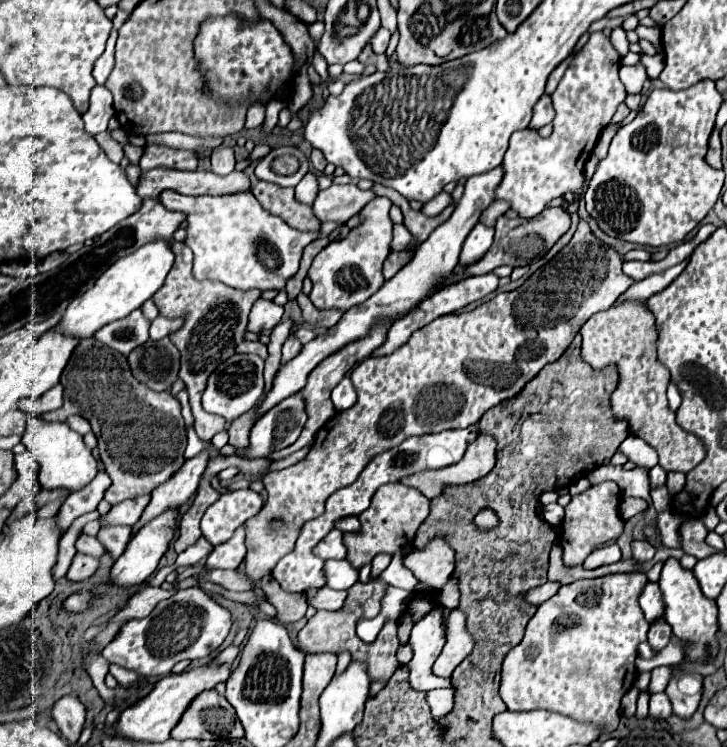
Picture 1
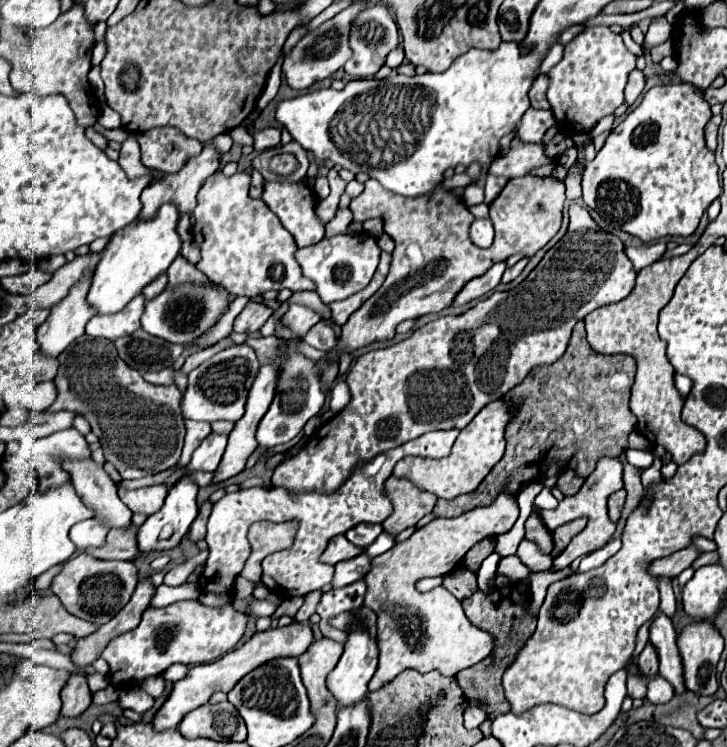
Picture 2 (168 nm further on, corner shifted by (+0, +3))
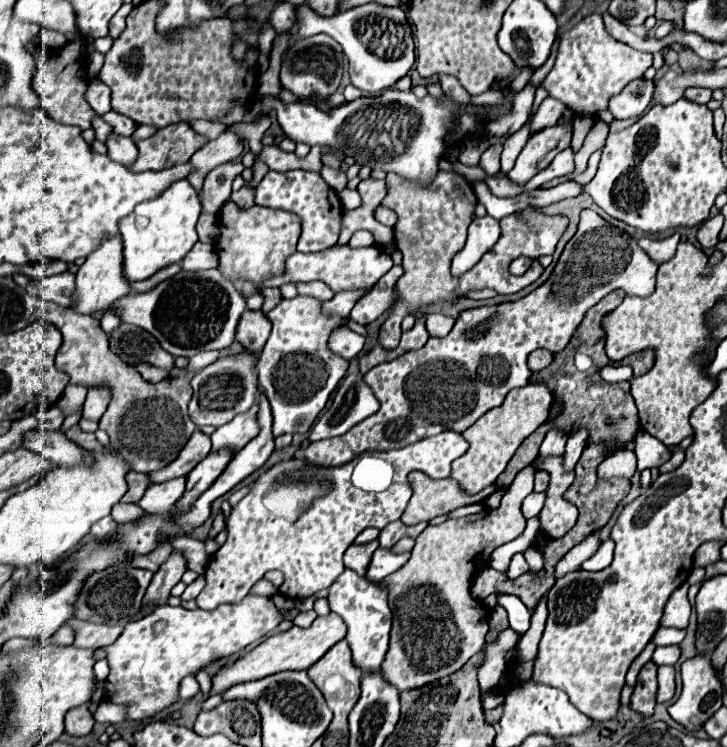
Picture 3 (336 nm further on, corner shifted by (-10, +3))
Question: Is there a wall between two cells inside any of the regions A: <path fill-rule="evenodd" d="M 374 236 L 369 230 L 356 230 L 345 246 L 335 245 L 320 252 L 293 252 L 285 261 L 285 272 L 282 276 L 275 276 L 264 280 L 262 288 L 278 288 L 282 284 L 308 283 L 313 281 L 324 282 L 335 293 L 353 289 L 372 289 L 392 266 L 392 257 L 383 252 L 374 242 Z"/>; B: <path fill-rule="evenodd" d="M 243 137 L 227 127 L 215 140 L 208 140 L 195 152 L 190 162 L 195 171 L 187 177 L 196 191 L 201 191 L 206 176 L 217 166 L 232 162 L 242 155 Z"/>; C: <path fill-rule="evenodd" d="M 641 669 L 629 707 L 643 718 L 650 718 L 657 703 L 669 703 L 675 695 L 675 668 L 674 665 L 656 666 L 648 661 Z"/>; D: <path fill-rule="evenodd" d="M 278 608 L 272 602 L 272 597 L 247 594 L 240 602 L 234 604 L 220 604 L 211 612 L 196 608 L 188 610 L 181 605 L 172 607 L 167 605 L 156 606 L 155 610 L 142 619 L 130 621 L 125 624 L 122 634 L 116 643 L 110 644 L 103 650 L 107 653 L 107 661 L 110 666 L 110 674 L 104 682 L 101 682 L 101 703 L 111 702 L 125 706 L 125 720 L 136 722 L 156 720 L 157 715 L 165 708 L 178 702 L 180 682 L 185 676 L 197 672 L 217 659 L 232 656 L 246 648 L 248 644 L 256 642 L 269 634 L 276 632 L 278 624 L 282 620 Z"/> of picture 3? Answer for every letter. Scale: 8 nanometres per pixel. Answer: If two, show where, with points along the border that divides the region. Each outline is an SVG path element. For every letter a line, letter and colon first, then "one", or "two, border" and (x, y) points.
A: two, border (346, 245), (351, 247), (375, 245)
B: one
C: two, border (659, 666), (656, 670), (657, 702)
D: one

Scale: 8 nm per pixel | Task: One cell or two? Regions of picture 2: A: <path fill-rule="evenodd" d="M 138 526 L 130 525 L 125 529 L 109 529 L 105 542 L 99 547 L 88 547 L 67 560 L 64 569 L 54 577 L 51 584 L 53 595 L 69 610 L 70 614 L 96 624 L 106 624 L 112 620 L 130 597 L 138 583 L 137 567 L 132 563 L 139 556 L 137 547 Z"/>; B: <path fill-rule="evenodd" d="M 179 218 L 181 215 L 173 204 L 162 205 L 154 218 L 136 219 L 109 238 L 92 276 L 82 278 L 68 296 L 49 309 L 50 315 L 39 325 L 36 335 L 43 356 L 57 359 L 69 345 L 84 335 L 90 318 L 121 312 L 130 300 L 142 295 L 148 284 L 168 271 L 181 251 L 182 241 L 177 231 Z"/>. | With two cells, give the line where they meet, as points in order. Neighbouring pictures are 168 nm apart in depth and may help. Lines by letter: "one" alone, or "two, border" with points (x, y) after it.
A: two, border (85, 551), (102, 559), (131, 561)
B: two, border (91, 276), (86, 293), (86, 302), (94, 310), (95, 314)

